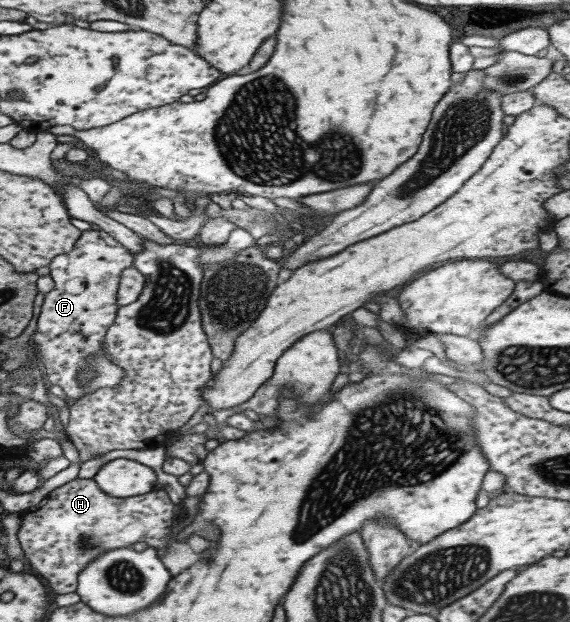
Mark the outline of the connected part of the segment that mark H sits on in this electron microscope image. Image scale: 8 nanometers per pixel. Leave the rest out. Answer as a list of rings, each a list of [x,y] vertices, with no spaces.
[[[74,478],[60,487],[49,491],[36,505],[20,514],[21,522],[16,537],[28,559],[28,565],[38,573],[44,583],[56,594],[72,593],[77,588],[77,575],[88,565],[88,561],[96,559],[100,553],[129,547],[133,543],[146,543],[158,553],[162,553],[166,546],[174,541],[174,503],[170,501],[163,488],[152,489],[148,493],[127,498],[113,498],[106,495],[90,479]]]

